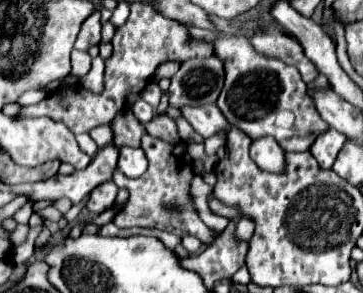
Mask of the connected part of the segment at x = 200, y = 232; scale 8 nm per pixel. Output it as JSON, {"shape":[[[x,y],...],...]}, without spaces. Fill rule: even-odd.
{"shape":[[[145,133],[143,151],[149,159],[149,169],[139,179],[123,177],[123,173],[115,171],[113,181],[117,187],[125,187],[129,191],[129,201],[121,213],[115,217],[117,227],[157,227],[163,231],[173,231],[179,237],[193,235],[203,243],[213,243],[215,235],[201,219],[193,219],[193,205],[189,199],[189,183],[193,179],[193,165],[189,155],[185,153],[185,143],[169,145],[161,139],[155,139]]]}

